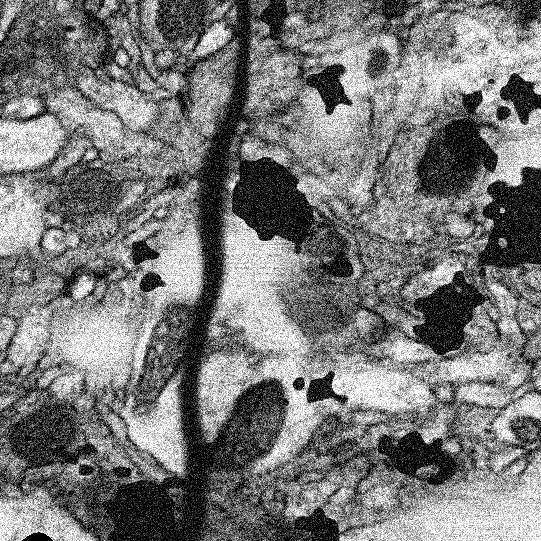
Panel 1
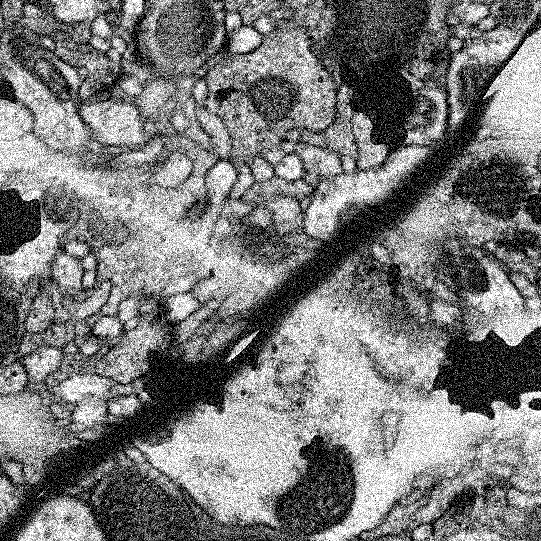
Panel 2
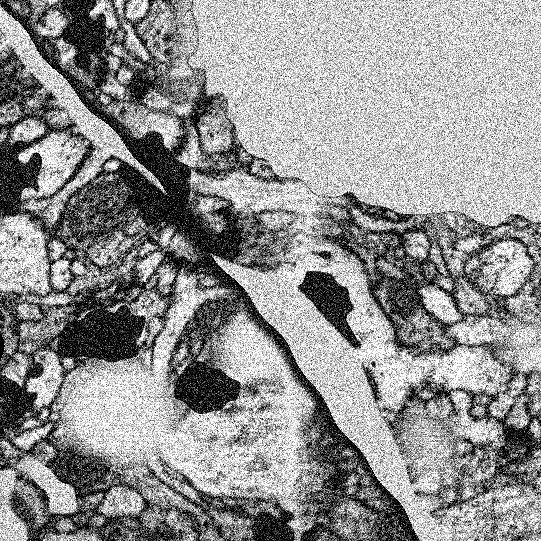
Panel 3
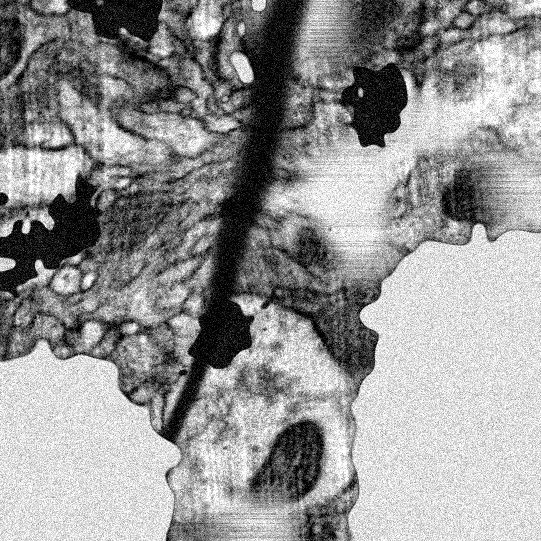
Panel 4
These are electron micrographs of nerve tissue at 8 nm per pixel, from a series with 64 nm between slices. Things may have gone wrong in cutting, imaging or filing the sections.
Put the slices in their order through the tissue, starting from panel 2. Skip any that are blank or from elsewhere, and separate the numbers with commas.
2, 4, 1, 3

